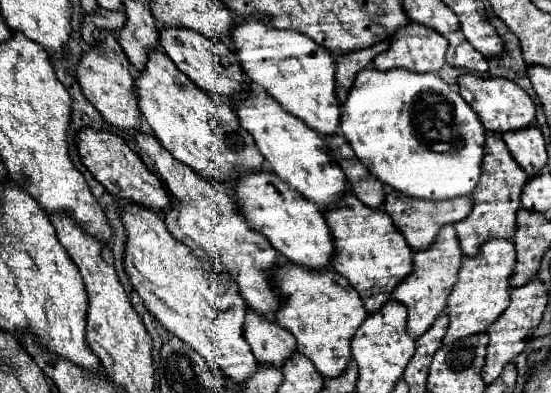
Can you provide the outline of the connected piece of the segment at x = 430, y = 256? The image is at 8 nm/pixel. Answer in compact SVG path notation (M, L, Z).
M445 226L437 234L435 244L431 244L427 250L419 250L413 254L411 274L393 290L393 298L409 308L407 334L411 334L411 338L419 338L421 334L425 334L429 330L429 326L435 322L435 318L439 316L439 312L445 310L447 296L451 294L453 284L457 282L457 272L459 272L461 260L463 260L463 252L459 248L453 226Z

